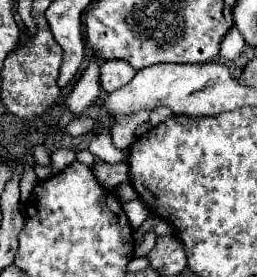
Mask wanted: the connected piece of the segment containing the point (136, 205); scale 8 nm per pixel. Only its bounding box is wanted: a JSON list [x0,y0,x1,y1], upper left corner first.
[123,200,149,228]

